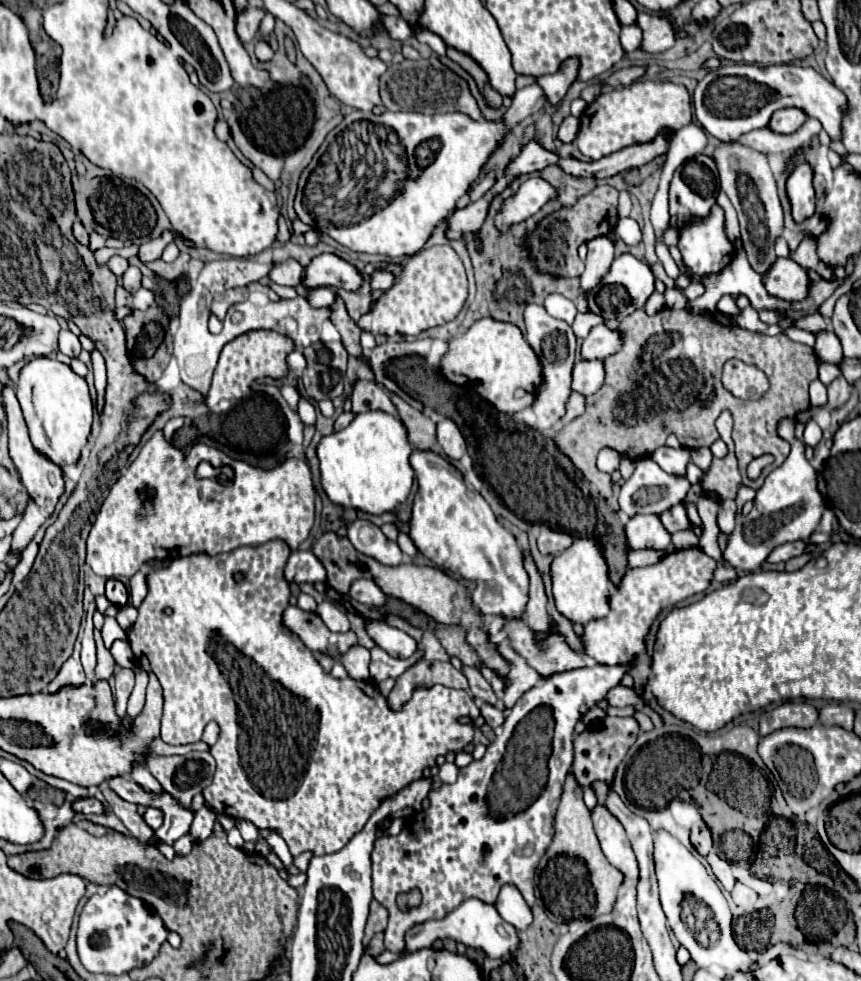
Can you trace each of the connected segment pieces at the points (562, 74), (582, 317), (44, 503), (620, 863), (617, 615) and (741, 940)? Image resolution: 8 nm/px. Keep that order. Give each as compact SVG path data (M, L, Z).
M567 59L567 63L563 63L563 67L559 67L559 71L555 71L553 75L543 75L539 77L539 85L545 91L547 99L557 105L563 95L567 93L567 89L571 87L571 83L577 79L579 73L579 59Z
M578 312L571 327L577 338L584 339L593 327L603 323L603 321L603 318L599 315Z
M11 385L3 387L3 395L1 401L5 405L5 413L7 413L7 429L9 429L9 455L21 475L21 481L25 485L25 489L29 491L29 495L33 497L33 501L45 509L47 513L55 511L55 505L63 493L63 473L59 467L55 467L55 463L51 463L49 459L43 459L43 455L39 455L39 451L35 451L35 447L29 441L29 433L27 433L27 425L19 407L19 401L15 397L15 389Z
M597 805L593 811L593 825L595 833L599 837L601 849L607 857L607 861L617 867L625 879L637 881L639 879L639 865L635 859L635 853L631 849L631 843L621 827L621 823L605 809L605 805Z
M693 547L667 553L655 565L627 569L619 585L613 587L607 617L589 621L583 627L583 653L601 665L623 665L633 661L645 651L645 635L649 633L657 613L667 605L675 605L695 593L705 591L713 579L715 567L717 561L713 557Z
M769 909L741 915L733 923L735 941L745 951L763 951L769 943L771 929L773 929L773 915Z

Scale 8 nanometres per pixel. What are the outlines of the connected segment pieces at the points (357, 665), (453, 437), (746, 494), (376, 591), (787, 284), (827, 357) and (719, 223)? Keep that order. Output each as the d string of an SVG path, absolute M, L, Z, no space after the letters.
M355 645L351 647L351 651L339 657L339 663L347 669L351 679L361 679L361 681L369 679L369 649Z
M451 419L437 423L437 443L449 459L461 459L465 453L465 439L461 435L461 429Z
M745 486L740 487L737 493L737 496L735 498L735 502L737 505L737 513L736 513L737 517L741 515L741 510L742 510L743 505L747 501L754 500L755 495L756 495L756 492L753 489L745 487Z
M357 579L349 587L349 597L357 603L363 605L383 605L385 603L385 593L371 581L371 579Z
M777 257L771 271L763 275L763 285L769 295L785 301L801 301L807 297L809 277L803 267L787 257Z
M825 331L825 333L817 333L817 343L815 343L815 353L817 357L821 357L827 363L837 365L843 359L843 351L841 351L841 343L837 339L837 335L833 331Z
M719 205L711 207L711 215L707 219L689 219L687 227L679 231L679 243L683 265L689 269L689 279L693 283L699 283L703 275L713 275L721 273L733 259L733 243L725 235L725 213Z

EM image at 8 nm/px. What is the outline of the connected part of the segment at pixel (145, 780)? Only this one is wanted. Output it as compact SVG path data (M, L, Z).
M135 762L131 767L131 773L129 773L129 779L133 779L139 787L143 787L147 793L155 793L155 795L161 795L163 789L159 785L155 785L155 779L153 775L149 773L149 770L142 763Z

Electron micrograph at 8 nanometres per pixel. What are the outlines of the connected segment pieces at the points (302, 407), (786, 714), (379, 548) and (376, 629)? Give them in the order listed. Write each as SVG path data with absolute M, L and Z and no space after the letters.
M300 398L298 414L302 422L307 426L313 426L316 422L316 411L313 404L306 398Z
M783 703L775 707L773 711L767 711L761 715L759 721L759 735L765 737L771 731L783 729L783 727L799 727L807 729L813 727L819 721L819 713L809 703Z
M355 519L347 527L347 537L353 543L353 547L369 555L383 565L401 565L403 563L403 553L395 541L389 541L377 525L373 525L367 519Z
M367 621L367 633L369 637L381 647L385 649L391 657L399 657L399 659L407 659L417 651L417 641L399 631L397 627L387 625L385 621Z

